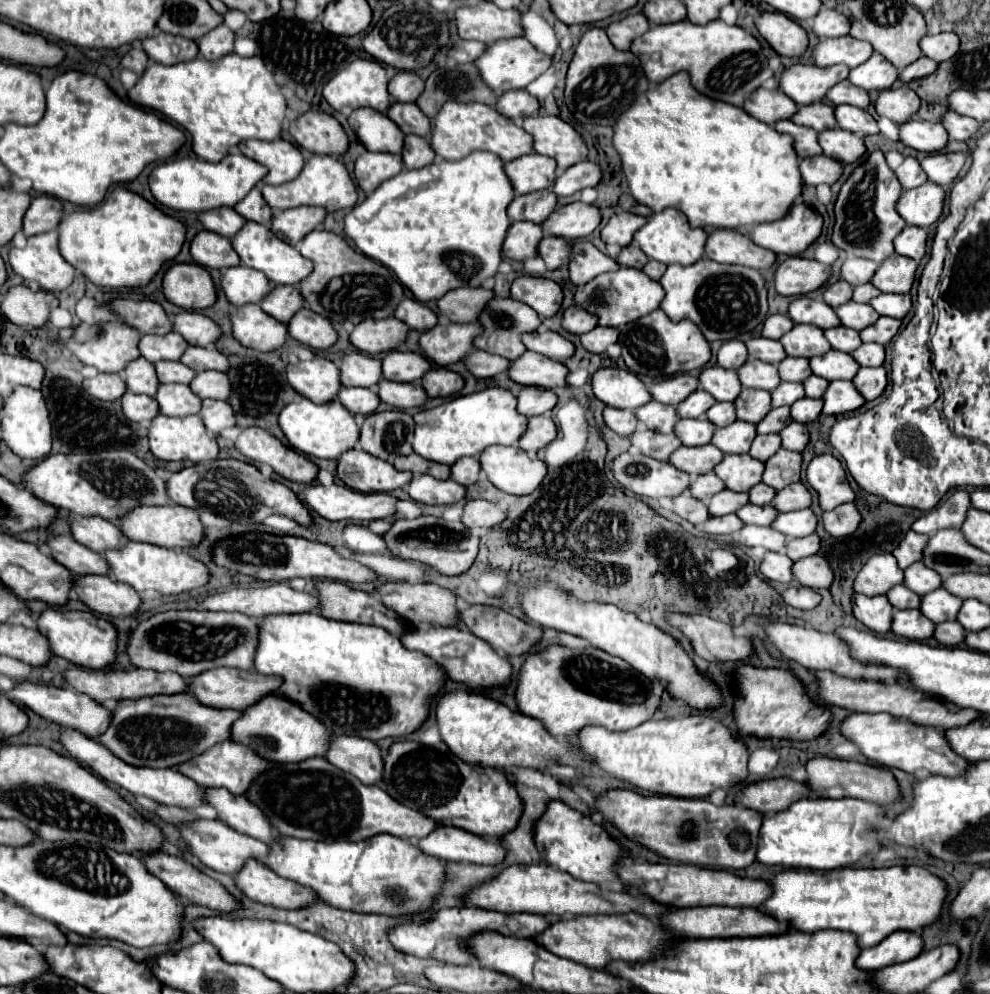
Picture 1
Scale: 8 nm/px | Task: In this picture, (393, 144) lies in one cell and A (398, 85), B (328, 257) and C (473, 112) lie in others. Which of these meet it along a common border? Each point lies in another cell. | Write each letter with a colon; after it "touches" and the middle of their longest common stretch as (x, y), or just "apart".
A: apart
B: apart
C: apart

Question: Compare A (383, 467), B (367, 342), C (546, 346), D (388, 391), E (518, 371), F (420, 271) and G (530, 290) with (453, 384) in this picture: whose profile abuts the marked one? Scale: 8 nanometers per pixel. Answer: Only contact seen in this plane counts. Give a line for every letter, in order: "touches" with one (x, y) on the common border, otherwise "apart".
A: apart
B: apart
C: apart
D: touches (423, 388)
E: apart
F: apart
G: apart

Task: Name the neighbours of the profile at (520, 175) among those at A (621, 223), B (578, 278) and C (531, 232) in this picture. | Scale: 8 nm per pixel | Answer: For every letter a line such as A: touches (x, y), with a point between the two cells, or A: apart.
A: apart
B: apart
C: apart

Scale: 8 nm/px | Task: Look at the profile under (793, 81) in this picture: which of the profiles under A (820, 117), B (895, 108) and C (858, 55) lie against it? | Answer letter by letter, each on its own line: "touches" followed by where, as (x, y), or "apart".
A: touches (811, 103)
B: apart
C: touches (830, 65)

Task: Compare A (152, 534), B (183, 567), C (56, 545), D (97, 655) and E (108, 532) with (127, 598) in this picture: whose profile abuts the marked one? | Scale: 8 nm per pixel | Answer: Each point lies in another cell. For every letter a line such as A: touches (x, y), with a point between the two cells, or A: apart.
A: apart
B: touches (124, 583)
C: touches (89, 573)
D: touches (97, 614)
E: apart

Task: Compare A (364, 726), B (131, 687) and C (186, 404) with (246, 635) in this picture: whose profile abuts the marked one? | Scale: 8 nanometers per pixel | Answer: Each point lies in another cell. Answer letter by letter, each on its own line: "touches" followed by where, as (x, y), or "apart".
A: touches (256, 644)
B: touches (161, 671)
C: apart

